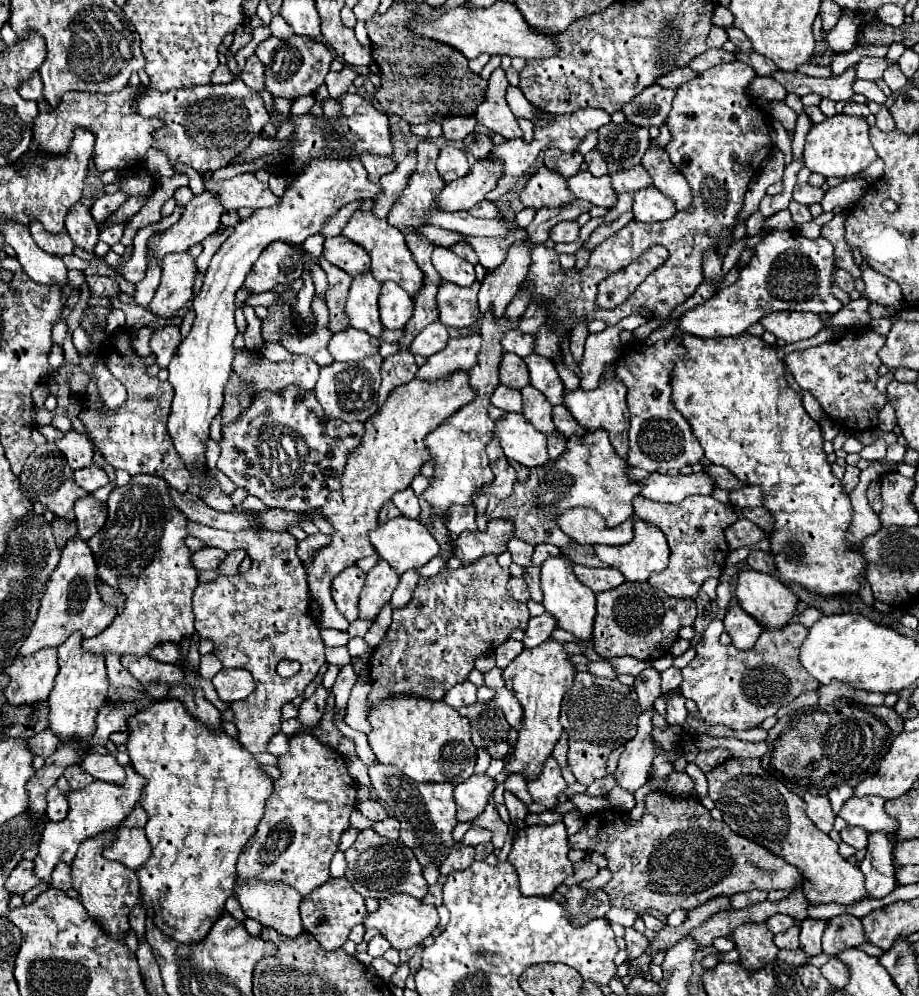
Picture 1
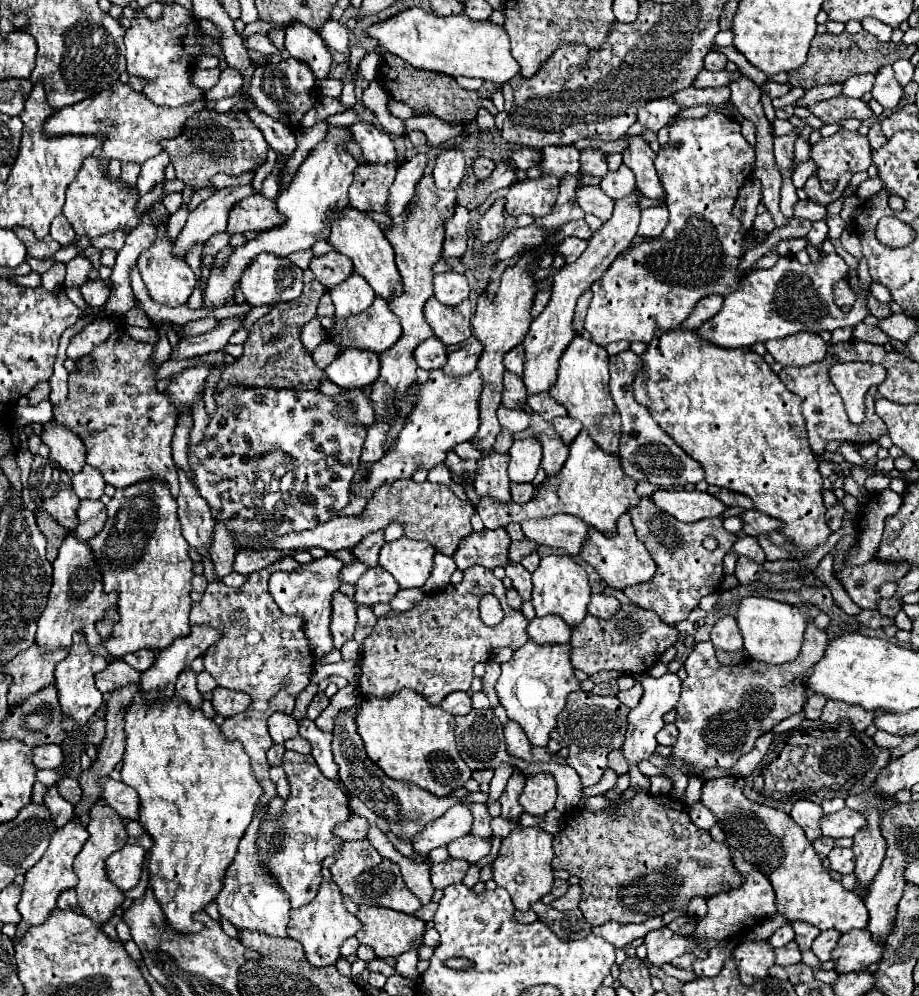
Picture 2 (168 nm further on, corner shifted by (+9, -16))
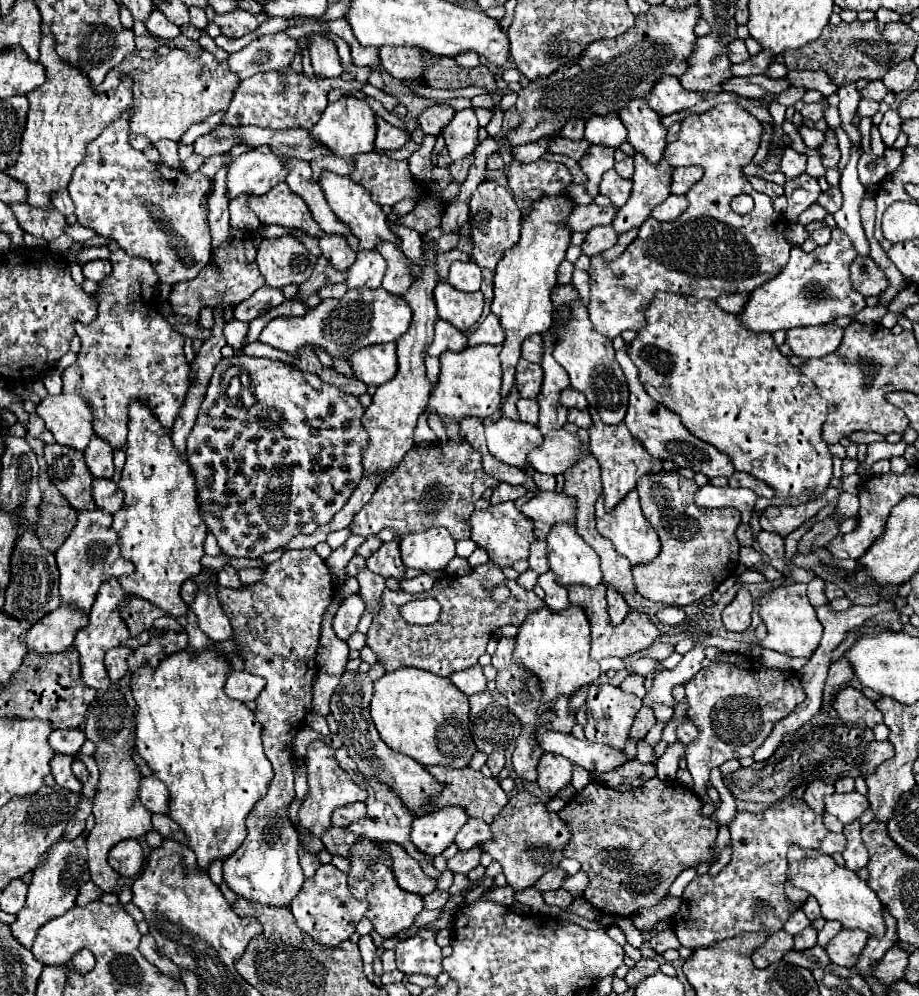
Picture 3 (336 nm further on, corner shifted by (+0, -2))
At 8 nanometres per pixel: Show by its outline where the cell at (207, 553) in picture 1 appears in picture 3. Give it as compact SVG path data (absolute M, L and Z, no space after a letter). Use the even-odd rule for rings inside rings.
M194 580L184 582L184 586L182 586L182 600L184 600L186 604L192 604L194 598L196 598L196 592L198 592L198 590L200 590L200 586L196 586Z

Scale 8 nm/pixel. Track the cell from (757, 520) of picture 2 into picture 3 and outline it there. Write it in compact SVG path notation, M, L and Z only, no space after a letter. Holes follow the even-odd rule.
M822 496L814 502L808 502L804 506L798 508L790 508L790 506L780 506L780 508L766 508L760 514L760 526L766 532L774 532L780 536L788 536L790 532L794 532L796 528L800 528L806 520L810 520L812 516L816 516L828 502L828 496Z

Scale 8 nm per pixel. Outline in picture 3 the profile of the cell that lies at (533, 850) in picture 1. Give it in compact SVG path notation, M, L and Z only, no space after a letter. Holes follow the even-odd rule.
M526 790L510 796L508 804L490 824L490 832L492 838L482 844L482 850L500 862L508 886L514 890L532 886L536 878L556 868L562 860L562 850L570 840L568 824L556 812L548 812L546 804Z

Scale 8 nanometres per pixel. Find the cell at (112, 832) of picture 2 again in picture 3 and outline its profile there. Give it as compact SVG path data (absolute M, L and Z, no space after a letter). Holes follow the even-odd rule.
M120 680L120 682L112 682L108 690L100 692L88 708L86 726L84 726L86 738L96 744L94 760L100 768L100 782L92 802L92 814L96 818L96 824L86 838L88 866L90 866L92 882L104 892L112 892L118 882L116 872L108 864L108 850L122 840L138 838L148 830L152 830L152 824L150 824L152 812L142 806L138 796L138 784L142 780L142 774L136 762L132 760L134 748L130 748L128 744L130 732L134 728L134 712L130 710L124 698L126 688L128 688L128 680Z

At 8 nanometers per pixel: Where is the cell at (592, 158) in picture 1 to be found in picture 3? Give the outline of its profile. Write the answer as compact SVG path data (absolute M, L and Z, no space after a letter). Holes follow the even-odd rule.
M606 114L606 116L592 116L586 120L586 134L584 138L590 144L602 144L620 148L620 144L626 140L624 124L620 122L618 114Z

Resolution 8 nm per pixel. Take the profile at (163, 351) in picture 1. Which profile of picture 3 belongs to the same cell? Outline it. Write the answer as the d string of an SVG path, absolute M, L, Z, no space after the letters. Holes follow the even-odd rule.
M262 286L260 290L256 290L252 294L252 298L244 300L244 304L234 308L234 316L236 320L242 322L252 322L254 318L266 314L270 308L276 308L284 302L284 294L280 288L270 288L270 286Z

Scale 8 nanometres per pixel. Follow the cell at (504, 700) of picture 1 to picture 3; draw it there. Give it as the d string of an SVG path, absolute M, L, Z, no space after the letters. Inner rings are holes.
M552 730L536 732L544 752L562 754L572 760L576 766L590 772L612 772L628 762L628 756L622 750L610 748L606 744L594 744L588 740L578 740L572 734L560 734Z

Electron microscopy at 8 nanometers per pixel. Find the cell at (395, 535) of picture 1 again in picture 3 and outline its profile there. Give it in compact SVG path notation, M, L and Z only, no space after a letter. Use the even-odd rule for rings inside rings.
M432 528L420 534L400 538L404 566L418 570L444 570L456 556L456 540L444 528Z

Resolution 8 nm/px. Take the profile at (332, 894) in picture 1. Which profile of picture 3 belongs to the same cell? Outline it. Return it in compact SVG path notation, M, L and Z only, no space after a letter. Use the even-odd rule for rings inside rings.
M322 864L316 874L302 884L300 892L290 902L290 910L298 928L324 946L338 946L340 942L348 940L356 932L356 924L364 918L364 912L368 910L366 906L368 902L356 900L350 894L346 886L346 874L332 864Z

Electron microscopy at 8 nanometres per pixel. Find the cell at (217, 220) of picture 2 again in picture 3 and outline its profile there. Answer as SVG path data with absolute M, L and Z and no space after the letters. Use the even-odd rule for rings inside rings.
M268 146L254 148L238 156L228 170L228 196L268 194L276 184L286 180L286 160L278 158Z

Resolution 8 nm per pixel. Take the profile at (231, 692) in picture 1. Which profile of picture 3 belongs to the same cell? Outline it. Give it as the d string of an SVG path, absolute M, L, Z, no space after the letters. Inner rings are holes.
M232 670L228 676L228 682L226 682L226 692L234 700L250 702L250 700L258 698L258 694L264 690L264 686L266 686L266 680L262 676Z

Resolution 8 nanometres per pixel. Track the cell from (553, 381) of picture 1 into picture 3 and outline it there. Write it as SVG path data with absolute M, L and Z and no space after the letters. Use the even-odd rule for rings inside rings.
M566 388L562 394L560 394L560 402L566 406L566 408L576 408L576 410L586 410L588 408L588 402L584 398L584 394L576 388Z

